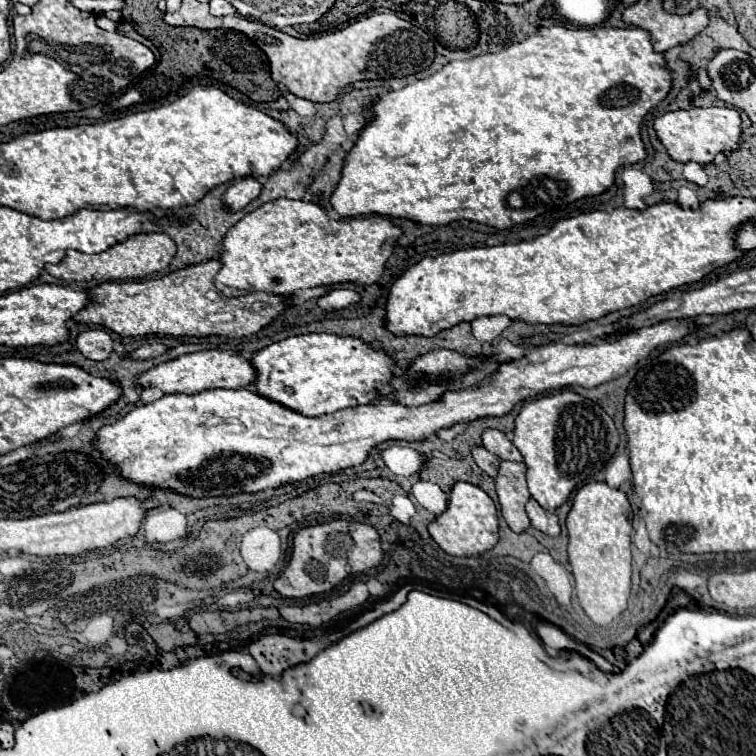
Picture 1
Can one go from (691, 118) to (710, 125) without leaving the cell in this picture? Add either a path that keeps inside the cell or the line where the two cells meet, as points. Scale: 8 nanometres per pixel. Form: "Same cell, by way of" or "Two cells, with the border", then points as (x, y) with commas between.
Same cell, by way of (701, 124)

